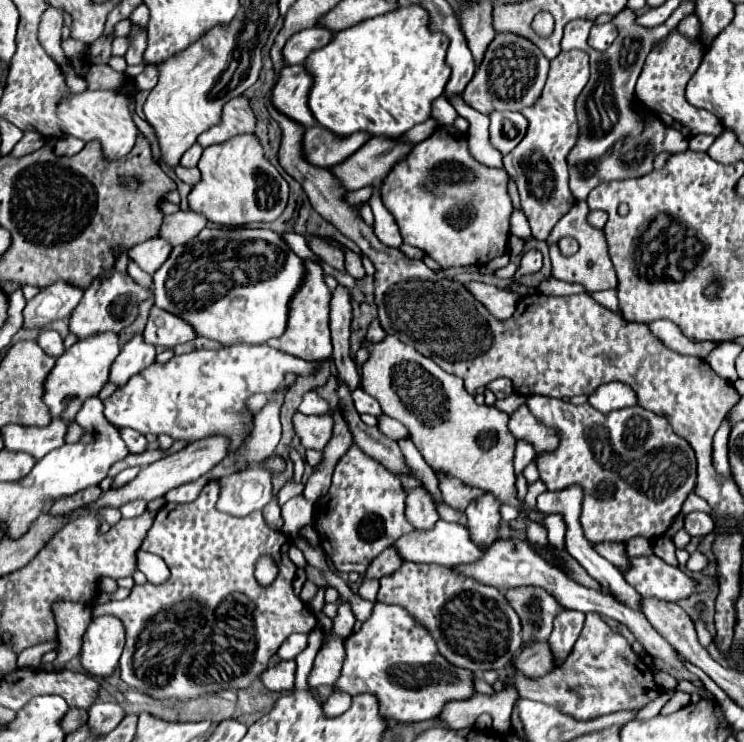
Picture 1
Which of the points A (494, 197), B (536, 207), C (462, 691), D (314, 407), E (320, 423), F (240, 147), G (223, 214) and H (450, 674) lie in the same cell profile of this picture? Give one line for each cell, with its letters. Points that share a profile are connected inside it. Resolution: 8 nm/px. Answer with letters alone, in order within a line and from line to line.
A
B
C H
D
E
F G

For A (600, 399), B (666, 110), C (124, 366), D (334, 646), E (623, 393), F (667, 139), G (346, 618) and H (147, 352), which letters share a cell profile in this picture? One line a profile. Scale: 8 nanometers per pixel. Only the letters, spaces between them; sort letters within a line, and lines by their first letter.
A E
B
C H
D
F
G

